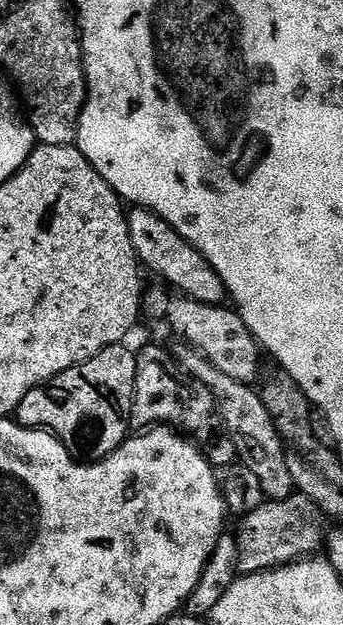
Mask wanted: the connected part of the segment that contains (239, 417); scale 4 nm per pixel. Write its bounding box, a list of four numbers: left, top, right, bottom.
[176,347,296,501]

